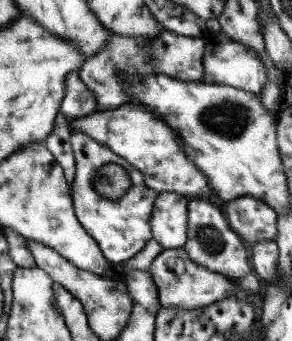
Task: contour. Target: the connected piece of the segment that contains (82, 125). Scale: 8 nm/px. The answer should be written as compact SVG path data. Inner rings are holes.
M129 102L119 105L115 109L95 111L93 114L84 117L69 118L69 133L71 133L71 130L82 132L85 137L92 138L95 142L106 146L113 154L124 158L141 173L145 187L155 191L155 193L171 192L188 199L212 199L207 179L205 179L203 173L196 166L191 164L190 160L186 159L172 130L163 122L163 119L158 114L149 112L146 108L147 106Z

